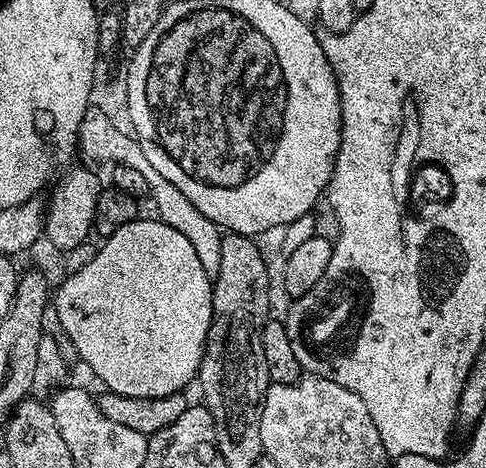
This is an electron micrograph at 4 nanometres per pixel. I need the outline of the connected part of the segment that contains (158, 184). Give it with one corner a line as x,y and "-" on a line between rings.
89,107
80,124
79,152
81,154
84,152
92,161
112,161
111,163
116,165
134,167
134,171
138,171
142,175
142,179
146,179
148,193
150,198
152,197
153,203
156,204
155,216
170,227
174,227
174,231
186,235
186,240
194,246
198,260
202,263
202,271
206,271
208,277
215,279
220,266
220,239
222,236
220,226
210,219
206,219
206,215
202,215
202,211
198,211
198,207
194,207
194,203
190,203
190,199
186,199
186,195
182,195
182,191
178,191
178,187
174,187
174,183
170,183
170,179
158,175
158,171
154,171
154,167
150,167
150,159
146,159
140,142
131,132
123,133
115,123
116,121
104,111

